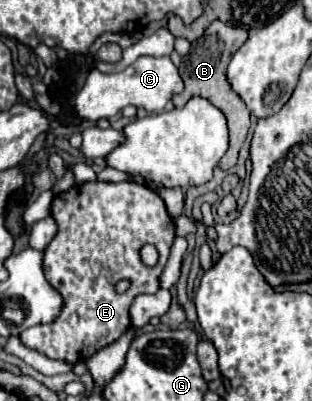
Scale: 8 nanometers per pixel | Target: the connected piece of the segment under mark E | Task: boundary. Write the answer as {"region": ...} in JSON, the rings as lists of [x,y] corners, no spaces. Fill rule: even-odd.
{"region":[[[91,181],[75,185],[55,195],[51,215],[59,231],[45,249],[43,271],[51,287],[63,297],[63,309],[53,323],[29,327],[19,337],[23,345],[49,359],[79,363],[117,341],[131,327],[129,305],[133,297],[157,293],[159,277],[175,239],[175,221],[153,189],[133,181]],[[145,243],[153,243],[159,251],[159,263],[155,267],[145,267],[139,259],[139,249]],[[119,279],[131,281],[131,289],[123,295],[115,291]]]}

